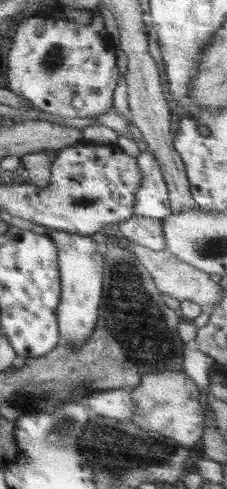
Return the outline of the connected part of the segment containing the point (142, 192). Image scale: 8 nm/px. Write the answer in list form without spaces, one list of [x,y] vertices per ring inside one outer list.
[[[149,150],[141,152],[136,162],[144,176],[136,193],[133,213],[149,218],[167,218],[172,213],[171,198],[159,162]]]

